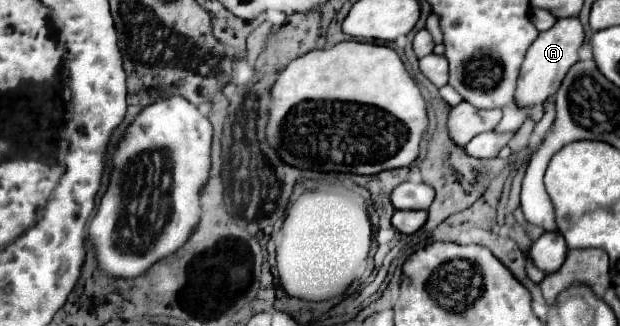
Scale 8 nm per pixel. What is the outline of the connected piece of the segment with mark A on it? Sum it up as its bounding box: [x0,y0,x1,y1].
[515,16,585,106]

